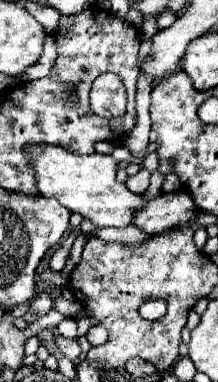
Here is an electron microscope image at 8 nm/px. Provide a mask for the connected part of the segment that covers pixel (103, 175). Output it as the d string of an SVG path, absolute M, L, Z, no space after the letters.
M31 146L29 154L33 156L39 192L59 200L65 208L91 220L97 228L131 226L135 210L141 210L147 202L143 194L133 194L123 182L117 180L117 162L113 156L75 156L61 146Z

